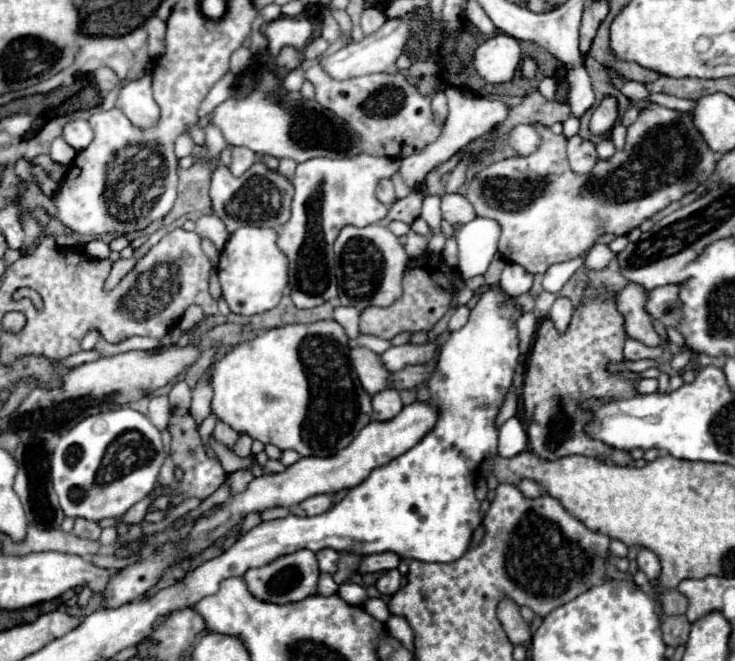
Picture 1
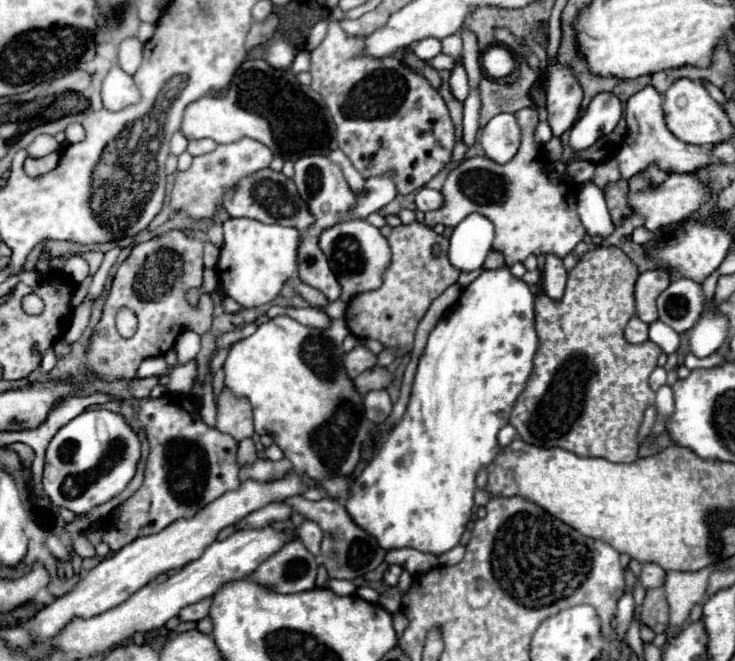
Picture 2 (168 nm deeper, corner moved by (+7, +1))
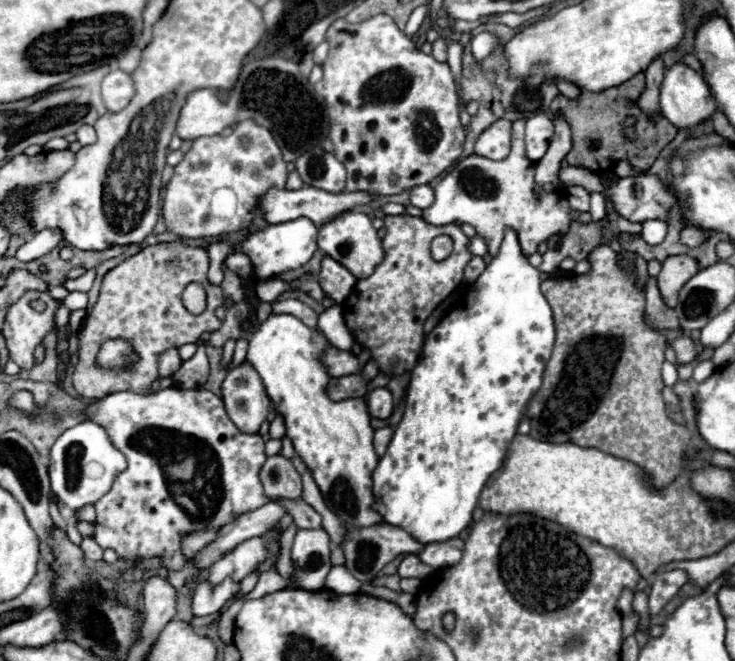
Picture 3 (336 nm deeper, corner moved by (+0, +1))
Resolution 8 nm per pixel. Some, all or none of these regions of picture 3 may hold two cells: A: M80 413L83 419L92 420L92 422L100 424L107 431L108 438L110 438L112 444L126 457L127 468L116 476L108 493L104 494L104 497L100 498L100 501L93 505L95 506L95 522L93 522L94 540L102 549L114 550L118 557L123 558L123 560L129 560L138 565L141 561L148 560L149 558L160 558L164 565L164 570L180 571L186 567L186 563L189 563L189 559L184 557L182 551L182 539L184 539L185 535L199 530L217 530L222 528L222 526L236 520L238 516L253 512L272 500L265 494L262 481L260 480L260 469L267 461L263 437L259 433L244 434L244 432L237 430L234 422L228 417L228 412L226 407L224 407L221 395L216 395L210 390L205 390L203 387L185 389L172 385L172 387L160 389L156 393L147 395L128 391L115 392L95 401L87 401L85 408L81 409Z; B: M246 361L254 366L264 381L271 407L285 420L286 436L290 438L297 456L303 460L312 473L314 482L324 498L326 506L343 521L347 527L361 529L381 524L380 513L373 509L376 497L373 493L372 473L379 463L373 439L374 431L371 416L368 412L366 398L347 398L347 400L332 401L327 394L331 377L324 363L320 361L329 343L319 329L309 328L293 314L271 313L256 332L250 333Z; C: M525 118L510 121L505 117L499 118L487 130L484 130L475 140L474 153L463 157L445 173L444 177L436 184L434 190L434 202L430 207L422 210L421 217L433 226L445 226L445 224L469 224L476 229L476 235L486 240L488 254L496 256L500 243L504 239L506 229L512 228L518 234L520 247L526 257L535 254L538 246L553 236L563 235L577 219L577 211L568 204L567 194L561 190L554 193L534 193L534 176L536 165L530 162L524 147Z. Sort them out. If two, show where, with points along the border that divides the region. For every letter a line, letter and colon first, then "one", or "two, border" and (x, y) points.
A: one
B: one
C: two, border (513, 121), (510, 128), (509, 151), (504, 157), (492, 159), (484, 155), (472, 153)

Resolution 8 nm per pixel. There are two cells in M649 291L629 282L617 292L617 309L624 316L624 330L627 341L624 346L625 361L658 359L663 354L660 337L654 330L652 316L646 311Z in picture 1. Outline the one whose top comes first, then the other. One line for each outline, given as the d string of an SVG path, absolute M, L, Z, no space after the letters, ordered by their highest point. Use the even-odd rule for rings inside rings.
M629 282L617 292L617 309L624 316L624 330L627 338L640 340L648 347L660 345L660 337L654 330L652 316L646 311L649 291Z
M627 338L624 346L625 361L639 361L642 359L658 359L664 352L663 347L648 347L644 345L640 340Z

